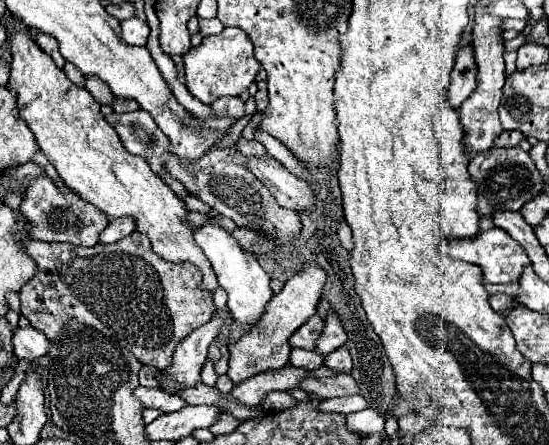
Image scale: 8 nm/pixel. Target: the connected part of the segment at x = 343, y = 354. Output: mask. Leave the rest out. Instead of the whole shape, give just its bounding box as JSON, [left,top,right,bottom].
[325,347,351,371]

